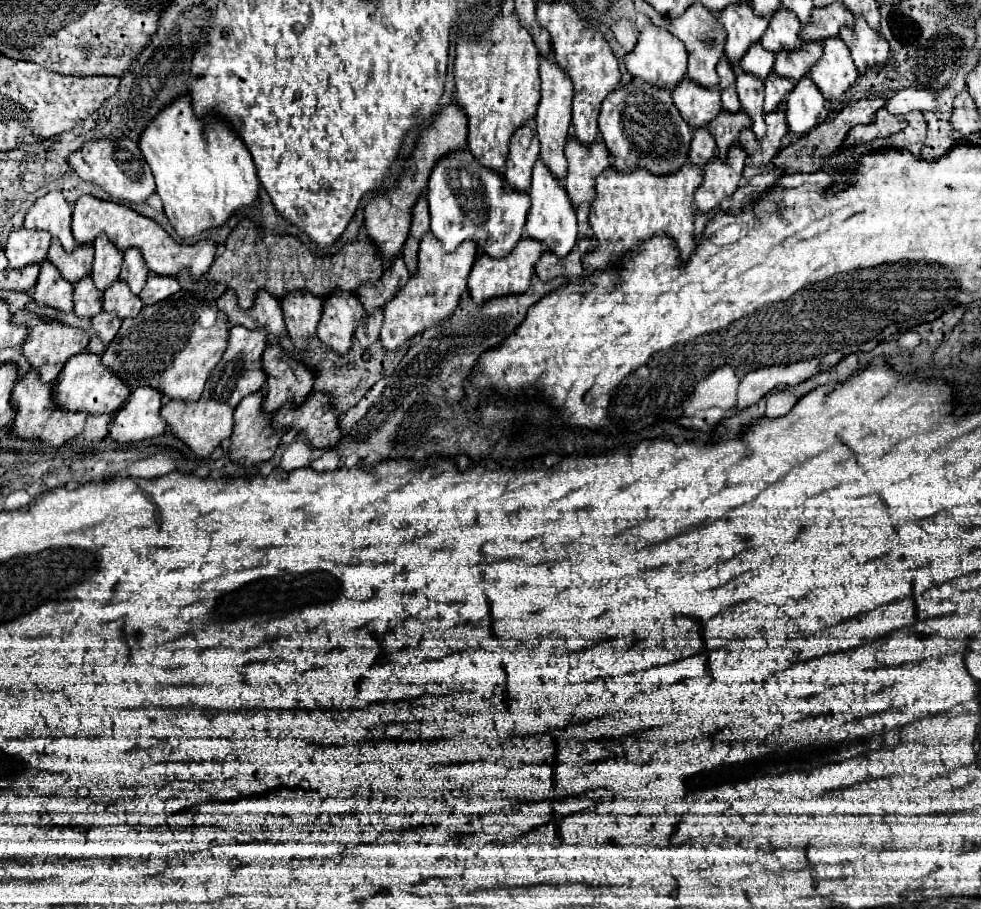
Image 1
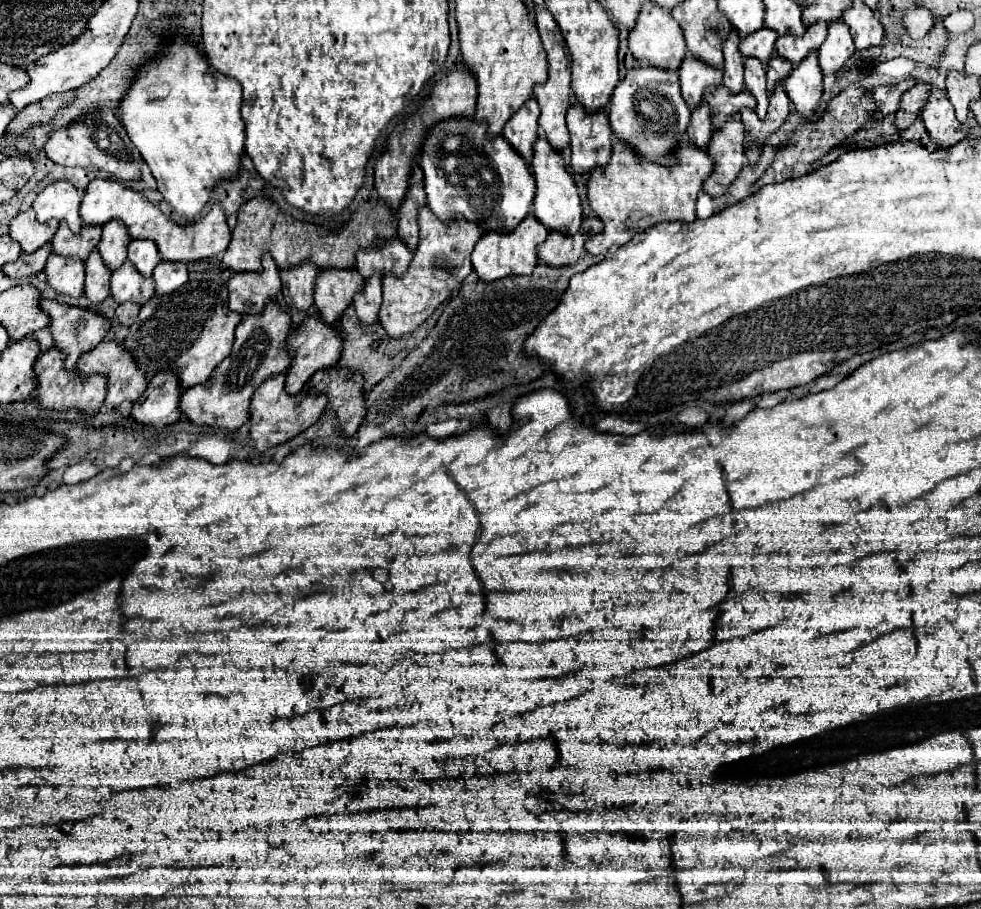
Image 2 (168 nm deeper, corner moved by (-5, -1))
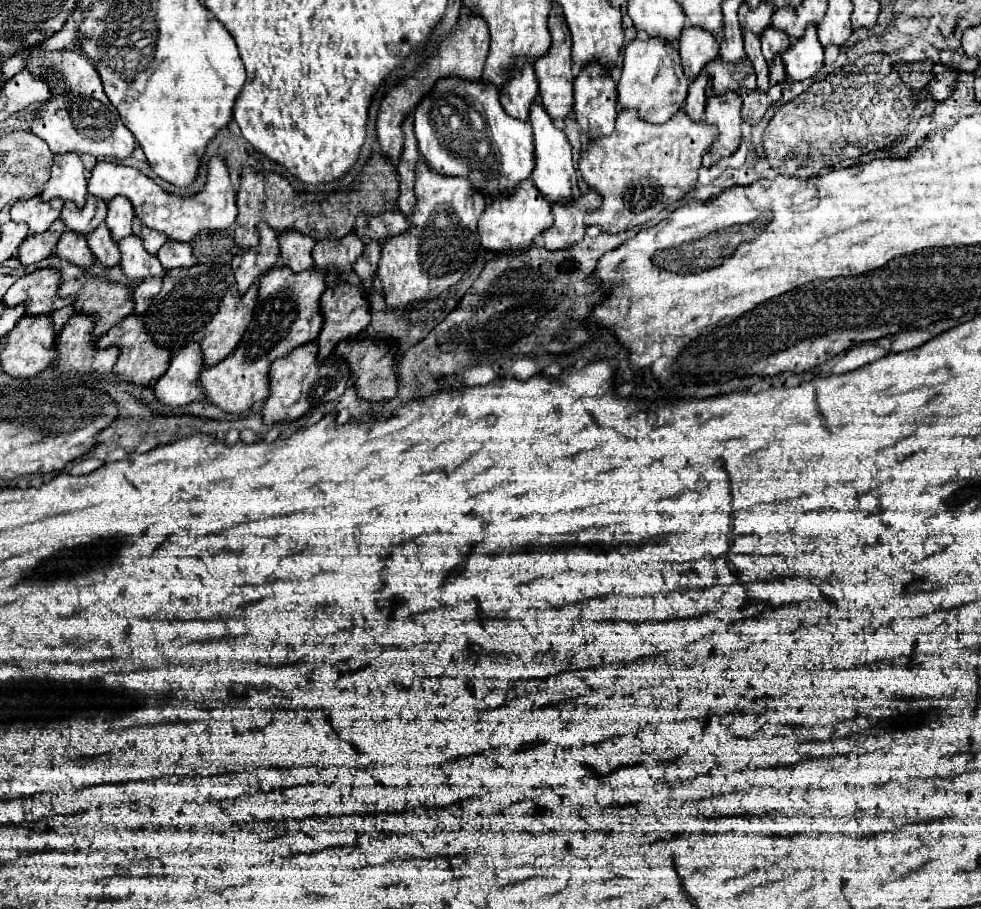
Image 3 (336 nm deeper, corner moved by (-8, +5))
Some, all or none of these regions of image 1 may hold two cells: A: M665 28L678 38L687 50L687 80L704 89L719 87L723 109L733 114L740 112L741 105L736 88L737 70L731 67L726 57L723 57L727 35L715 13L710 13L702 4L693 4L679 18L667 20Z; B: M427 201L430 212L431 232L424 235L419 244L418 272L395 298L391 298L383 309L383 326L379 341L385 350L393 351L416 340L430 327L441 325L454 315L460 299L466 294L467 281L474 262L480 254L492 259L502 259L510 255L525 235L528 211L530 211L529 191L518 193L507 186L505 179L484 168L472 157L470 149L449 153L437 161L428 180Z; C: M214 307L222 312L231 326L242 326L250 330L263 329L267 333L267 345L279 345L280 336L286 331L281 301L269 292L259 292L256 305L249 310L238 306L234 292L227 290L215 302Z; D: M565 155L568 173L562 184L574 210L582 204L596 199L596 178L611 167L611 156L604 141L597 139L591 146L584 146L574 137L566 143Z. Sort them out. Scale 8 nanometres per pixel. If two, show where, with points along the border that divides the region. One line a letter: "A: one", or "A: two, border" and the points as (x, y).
A: two, border (723, 57), (715, 66), (719, 86)
B: two, border (430, 233), (446, 251), (452, 251), (463, 241), (470, 239), (480, 253)
C: one
D: one

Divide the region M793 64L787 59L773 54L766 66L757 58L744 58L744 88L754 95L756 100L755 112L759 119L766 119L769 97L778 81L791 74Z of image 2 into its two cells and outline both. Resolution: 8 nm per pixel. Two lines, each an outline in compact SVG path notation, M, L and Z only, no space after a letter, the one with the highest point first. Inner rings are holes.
M773 54L770 62L766 63L766 88L769 94L773 92L775 84L778 81L784 82L784 79L791 74L793 64L787 59L779 58L779 55Z
M744 58L744 88L755 97L756 115L766 119L770 94L766 88L766 68L757 58Z

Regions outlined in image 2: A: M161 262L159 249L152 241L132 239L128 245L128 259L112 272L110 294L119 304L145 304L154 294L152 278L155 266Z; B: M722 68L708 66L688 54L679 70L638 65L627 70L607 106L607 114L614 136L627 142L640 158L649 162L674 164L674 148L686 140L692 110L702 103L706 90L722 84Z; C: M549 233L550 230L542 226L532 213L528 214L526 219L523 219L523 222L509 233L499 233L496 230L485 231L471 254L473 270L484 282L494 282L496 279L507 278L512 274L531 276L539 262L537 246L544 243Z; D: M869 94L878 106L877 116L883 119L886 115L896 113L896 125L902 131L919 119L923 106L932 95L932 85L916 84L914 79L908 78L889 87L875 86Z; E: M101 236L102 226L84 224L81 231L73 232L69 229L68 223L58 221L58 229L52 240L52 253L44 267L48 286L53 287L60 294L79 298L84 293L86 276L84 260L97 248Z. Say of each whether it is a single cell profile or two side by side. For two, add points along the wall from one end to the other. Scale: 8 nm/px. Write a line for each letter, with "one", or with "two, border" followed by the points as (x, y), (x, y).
A: two, border (128, 257), (141, 274), (145, 277), (151, 276)
B: two, border (678, 70), (682, 99), (691, 110)
C: one
D: two, border (915, 84), (899, 98), (896, 112)
E: two, border (52, 253), (63, 254), (67, 257), (78, 257), (83, 260)

